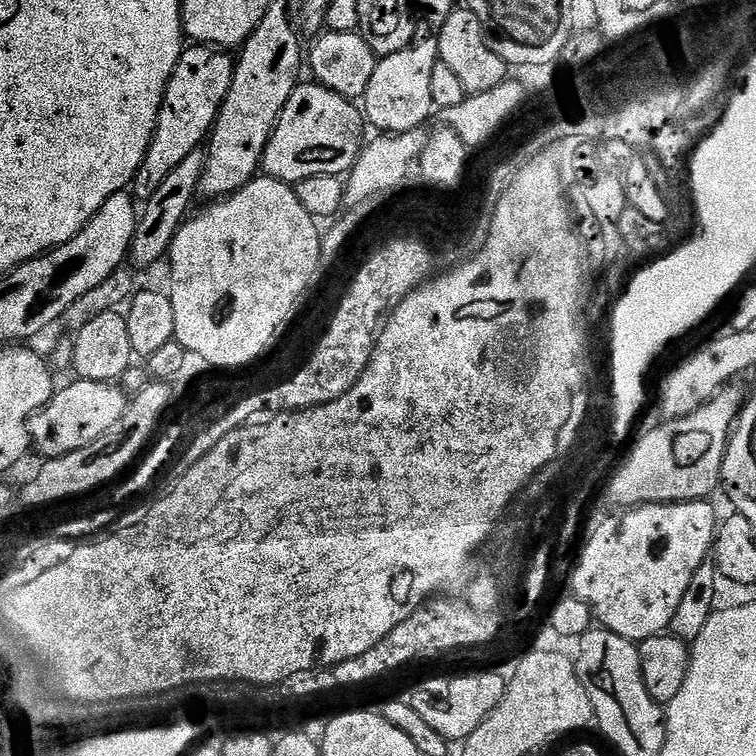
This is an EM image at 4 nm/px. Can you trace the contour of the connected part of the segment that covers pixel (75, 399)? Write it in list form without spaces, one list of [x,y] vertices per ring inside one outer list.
[[[79,378],[73,381],[61,392],[60,389],[53,391],[52,401],[28,422],[32,448],[44,460],[57,460],[59,456],[82,450],[82,446],[90,446],[90,442],[102,438],[106,430],[128,415],[129,397],[115,383],[90,382]]]

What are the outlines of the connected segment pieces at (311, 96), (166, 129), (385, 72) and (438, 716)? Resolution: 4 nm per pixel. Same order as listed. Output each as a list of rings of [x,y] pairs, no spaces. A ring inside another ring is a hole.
[[[297,83],[286,106],[280,111],[276,128],[264,151],[263,171],[289,186],[314,178],[314,174],[344,176],[356,165],[366,143],[366,120],[353,101],[318,83],[304,83]]]
[[[188,46],[180,55],[178,66],[164,91],[152,145],[148,147],[134,181],[135,195],[140,195],[141,201],[151,198],[166,174],[170,174],[170,170],[174,170],[174,166],[178,166],[186,154],[197,151],[209,139],[234,82],[236,60],[228,56],[231,55],[227,51],[211,46]]]
[[[435,39],[413,42],[407,48],[383,57],[374,70],[374,78],[370,78],[370,86],[366,86],[362,97],[362,112],[367,123],[372,124],[380,134],[399,134],[415,128],[424,128],[427,120],[434,113],[434,105],[430,98],[430,78],[434,74],[434,66],[440,58],[440,46]]]
[[[472,672],[469,676],[452,676],[449,680],[424,680],[413,690],[410,703],[433,730],[442,734],[442,738],[450,742],[463,742],[470,738],[470,734],[474,734],[474,730],[478,730],[478,726],[482,726],[482,722],[486,722],[486,718],[496,709],[498,702],[502,702],[505,689],[504,676],[502,678],[496,672]]]

